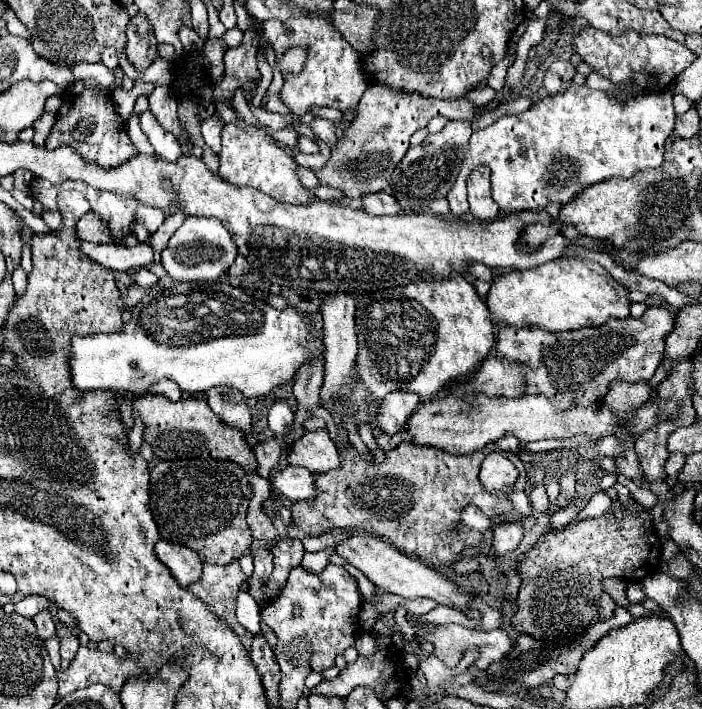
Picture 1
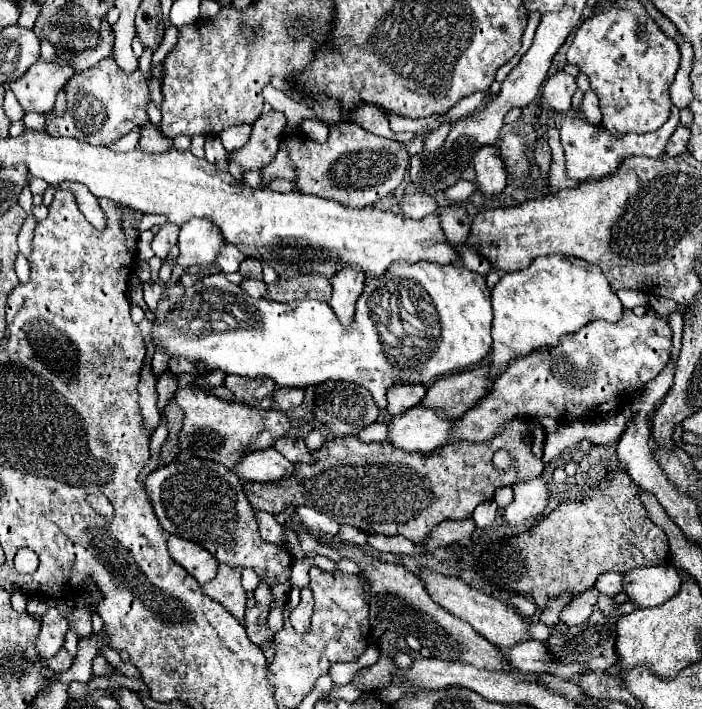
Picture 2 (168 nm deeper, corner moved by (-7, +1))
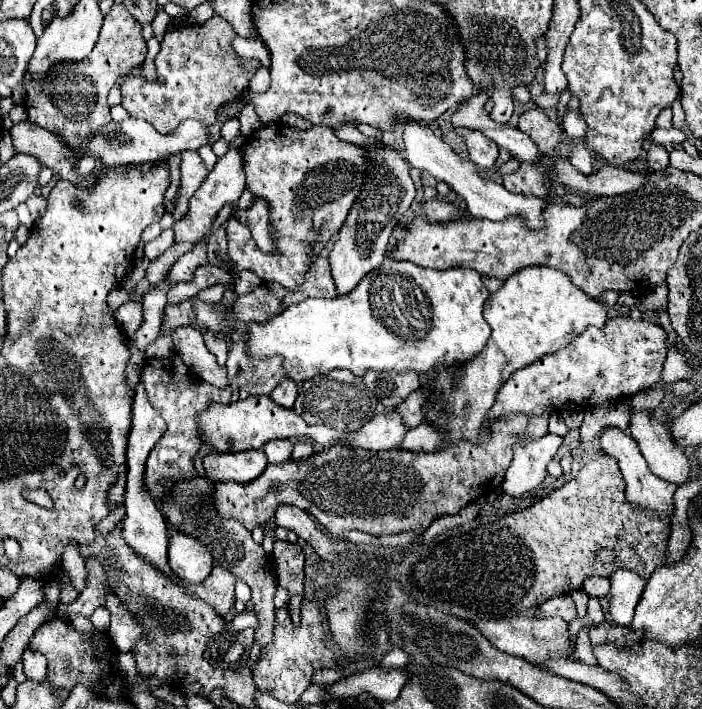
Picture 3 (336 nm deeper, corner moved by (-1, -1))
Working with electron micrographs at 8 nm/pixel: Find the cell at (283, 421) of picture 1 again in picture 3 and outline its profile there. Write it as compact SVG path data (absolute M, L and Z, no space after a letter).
M290 378L282 380L282 382L272 390L272 394L270 394L270 398L272 398L276 404L284 406L284 408L292 408L296 396L298 396L298 386L296 386L296 382L290 380Z

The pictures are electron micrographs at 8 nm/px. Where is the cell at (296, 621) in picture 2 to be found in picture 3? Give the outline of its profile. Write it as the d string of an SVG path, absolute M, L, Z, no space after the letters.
M276 540L272 560L274 560L274 574L278 576L278 584L288 590L288 612L290 612L292 624L298 624L300 622L300 602L302 602L302 596L304 596L304 588L302 588L302 582L304 582L304 550L302 550L300 544Z

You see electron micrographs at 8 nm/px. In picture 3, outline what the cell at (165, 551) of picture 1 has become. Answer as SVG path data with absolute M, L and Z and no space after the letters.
M176 534L168 542L168 562L184 584L198 584L212 572L212 556L208 548L186 534Z

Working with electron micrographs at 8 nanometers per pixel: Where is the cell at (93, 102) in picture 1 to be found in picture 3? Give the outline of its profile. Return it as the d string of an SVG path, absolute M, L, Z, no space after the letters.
M114 4L104 18L100 40L88 58L84 58L82 62L56 64L54 68L50 68L50 72L46 72L44 86L36 86L30 72L24 72L24 82L28 90L24 108L28 112L28 120L50 132L62 132L64 140L72 148L80 146L86 136L94 134L100 126L112 120L110 106L106 104L110 88L118 82L122 74L130 72L134 66L140 66L144 58L146 40L142 38L140 24L134 20L134 16L130 16L124 4Z

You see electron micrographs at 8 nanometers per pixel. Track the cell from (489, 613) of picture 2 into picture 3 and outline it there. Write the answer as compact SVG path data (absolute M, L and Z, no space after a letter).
M514 616L508 620L488 620L474 624L498 650L524 658L534 664L542 664L550 658L566 658L576 660L572 656L574 644L568 632L568 624L562 618L528 618L528 616Z

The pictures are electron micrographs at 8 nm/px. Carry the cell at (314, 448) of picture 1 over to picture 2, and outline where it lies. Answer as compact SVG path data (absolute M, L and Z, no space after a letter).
M284 436L274 444L274 448L294 464L312 464L312 462L316 462L314 452L308 450L304 440L292 440L292 438Z

